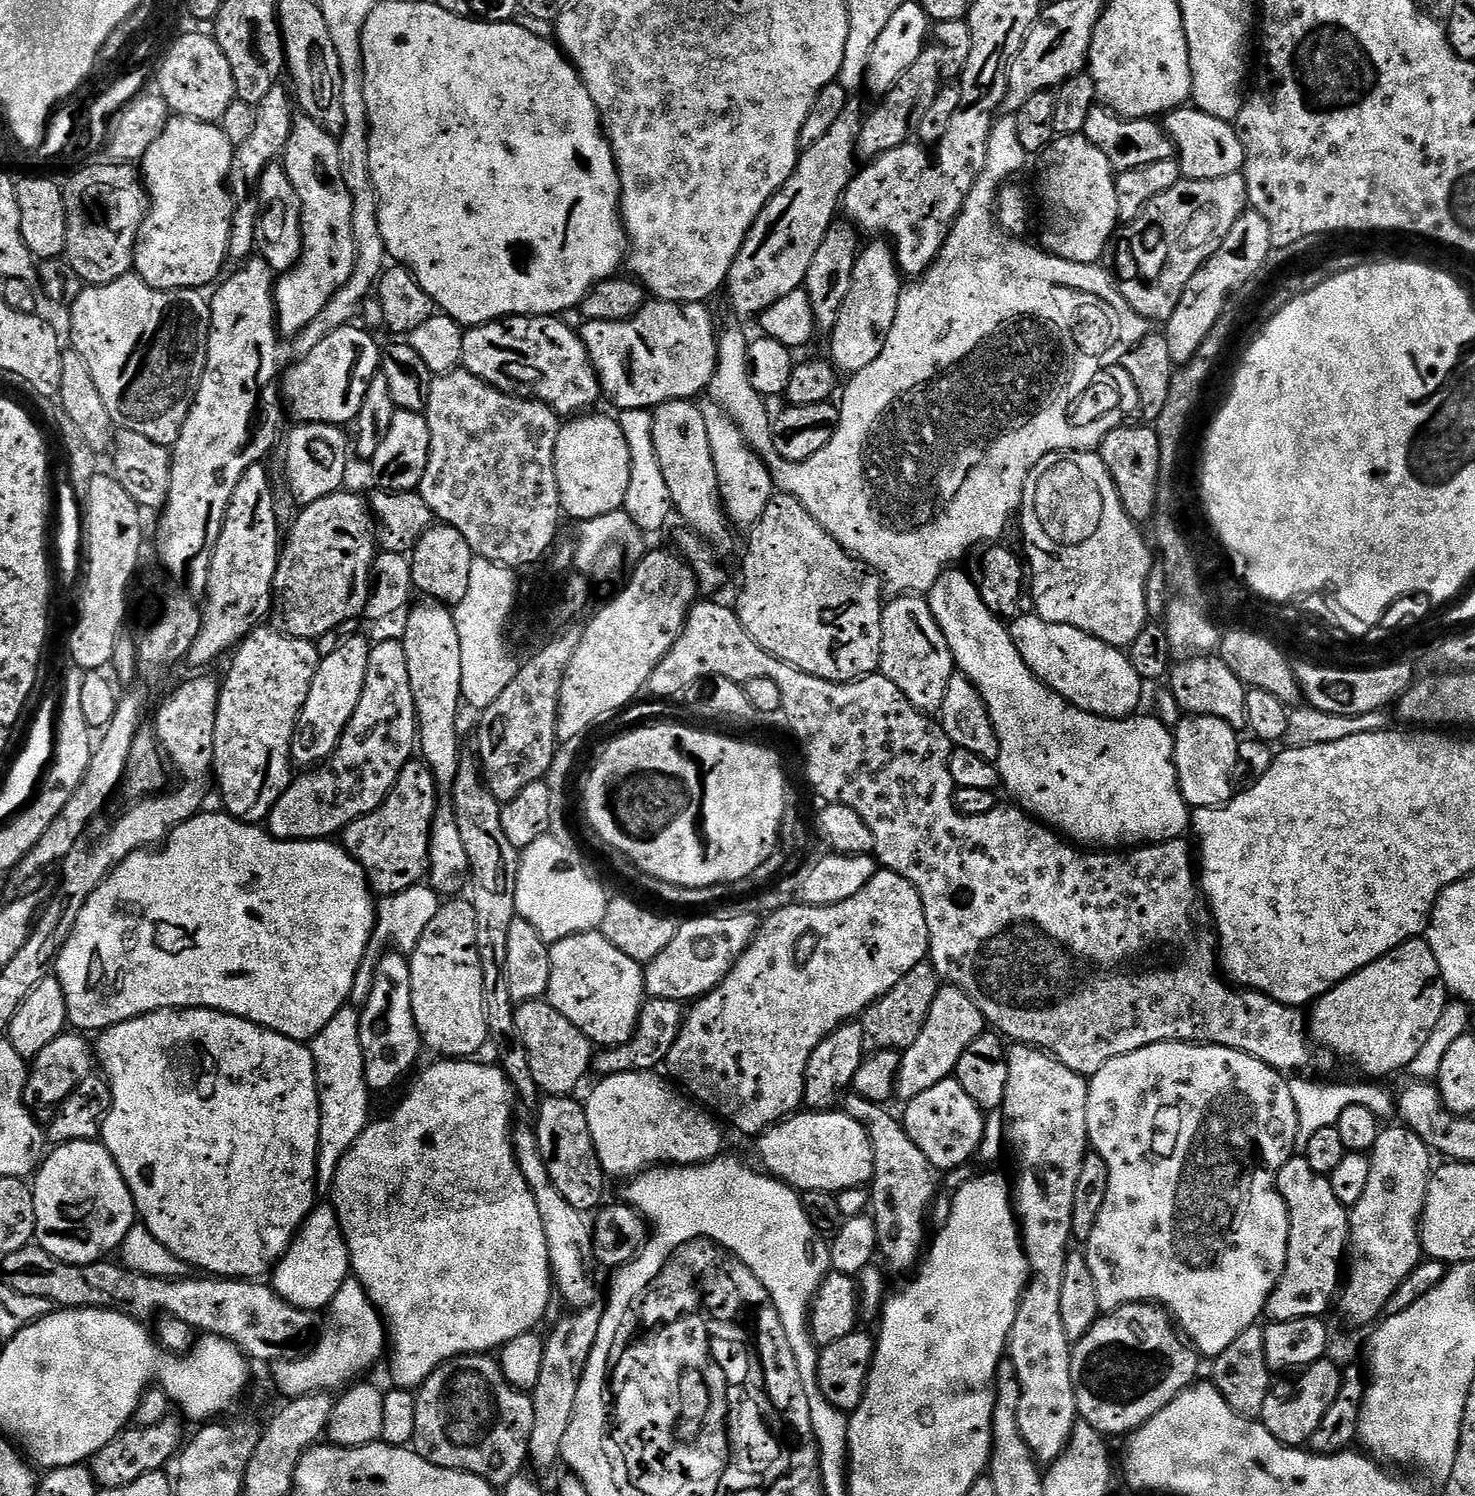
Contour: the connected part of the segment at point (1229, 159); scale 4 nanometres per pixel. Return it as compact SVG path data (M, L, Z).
M1195 106L1175 108L1163 117L1162 127L1172 140L1180 162L1180 175L1185 180L1226 178L1226 174L1241 171L1244 166L1244 147L1240 135L1229 121L1214 118Z

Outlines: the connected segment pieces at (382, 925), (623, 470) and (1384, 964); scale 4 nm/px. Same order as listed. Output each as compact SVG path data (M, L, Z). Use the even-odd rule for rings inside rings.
M421 882L402 890L402 894L383 897L379 901L376 913L376 928L372 932L372 937L368 943L368 949L364 955L364 963L354 978L353 993L366 994L374 986L374 973L376 973L376 963L386 952L398 952L410 954L418 946L418 938L422 938L426 926L430 926L434 914L438 914L441 897L427 883Z
M580 414L572 420L563 425L558 434L558 442L556 443L556 473L558 474L558 490L560 491L560 506L565 517L573 516L573 521L579 522L581 520L597 520L602 518L606 514L611 512L619 512L625 507L626 501L628 500L627 490L630 485L630 447L626 442L626 437L622 432L622 426L619 425L617 417L612 416L588 416L592 414Z
M1427 939L1403 940L1397 948L1370 962L1370 966L1362 966L1362 970L1350 974L1326 994L1319 996L1311 1005L1312 1016L1310 1012L1306 1023L1311 1039L1319 1047L1321 1044L1334 1055L1349 1060L1354 1067L1369 1072L1372 1075L1369 1077L1392 1076L1395 1072L1403 1073L1414 1058L1418 1058L1449 999L1450 993L1444 985L1442 970L1438 970L1438 958L1434 958L1434 950L1430 950Z

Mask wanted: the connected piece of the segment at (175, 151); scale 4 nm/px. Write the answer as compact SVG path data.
M173 115L169 119L162 134L146 150L142 161L142 179L148 190L150 207L136 235L134 272L152 288L204 290L207 289L207 284L215 285L221 279L220 271L228 260L234 207L232 193L227 185L233 151L234 145L219 123L207 124L201 120L191 120L178 115Z

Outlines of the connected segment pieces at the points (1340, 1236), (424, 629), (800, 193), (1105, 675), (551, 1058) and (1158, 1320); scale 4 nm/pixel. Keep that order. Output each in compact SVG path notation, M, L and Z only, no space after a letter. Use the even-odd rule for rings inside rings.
M1296 1154L1293 1155L1292 1159L1286 1162L1286 1166L1282 1166L1282 1170L1276 1176L1276 1189L1282 1194L1282 1198L1286 1202L1288 1207L1288 1217L1290 1218L1290 1238L1288 1239L1288 1261L1284 1267L1284 1273L1282 1278L1278 1282L1278 1286L1270 1294L1270 1298L1266 1302L1264 1307L1264 1316L1267 1317L1269 1321L1272 1322L1290 1322L1291 1320L1297 1320L1298 1318L1310 1318L1315 1316L1317 1318L1323 1317L1324 1311L1332 1304L1332 1299L1338 1296L1338 1289L1342 1284L1342 1268L1340 1272L1340 1263L1344 1260L1344 1252L1346 1256L1346 1249L1349 1247L1348 1243L1348 1233L1350 1231L1350 1212L1345 1204L1338 1202L1338 1197L1334 1194L1334 1186L1332 1185L1331 1179L1329 1177L1318 1174L1310 1166L1310 1162L1304 1159L1303 1155Z
M421 599L407 609L408 621L404 624L402 643L406 650L406 666L410 670L410 690L414 690L416 718L418 721L418 752L425 764L431 768L437 785L450 790L458 774L462 748L456 733L456 715L462 709L462 646L458 646L458 626L454 626L453 609L438 600Z
M849 102L846 110L842 110L842 118L838 118L838 122L834 122L834 126L830 126L830 130L826 130L826 134L822 134L822 138L818 138L814 146L801 151L794 174L790 174L788 181L776 191L774 198L766 202L762 214L758 214L754 226L746 234L746 242L742 242L742 250L738 250L738 258L734 258L728 271L726 293L728 292L728 300L738 315L759 317L786 294L803 289L806 270L810 270L814 253L818 251L818 246L822 246L822 238L826 238L828 229L837 219L844 191L852 181L854 175L852 160L854 161L856 153L856 138L864 118L865 113L860 112L856 102Z
M1035 614L1017 615L1011 621L1010 631L1014 646L1018 646L1018 654L1022 654L1026 666L1045 686L1053 688L1069 706L1105 718L1127 718L1139 709L1136 707L1140 704L1140 695L1146 684L1140 679L1138 670L1130 666L1127 651L1110 646L1074 626L1046 622Z
M547 999L527 1000L516 1005L516 1025L518 1034L524 1043L524 1049L530 1062L530 1074L534 1074L534 1082L540 1087L544 1096L572 1096L575 1088L584 1080L588 1068L594 1064L594 1045L592 1041L554 1010Z
M1151 1302L1123 1304L1121 1308L1101 1315L1096 1325L1081 1340L1075 1341L1072 1350L1072 1381L1079 1419L1085 1420L1094 1430L1108 1438L1131 1434L1147 1420L1154 1418L1154 1414L1158 1414L1158 1410L1162 1410L1179 1392L1192 1387L1200 1363L1202 1360L1195 1347L1177 1331L1163 1307Z

